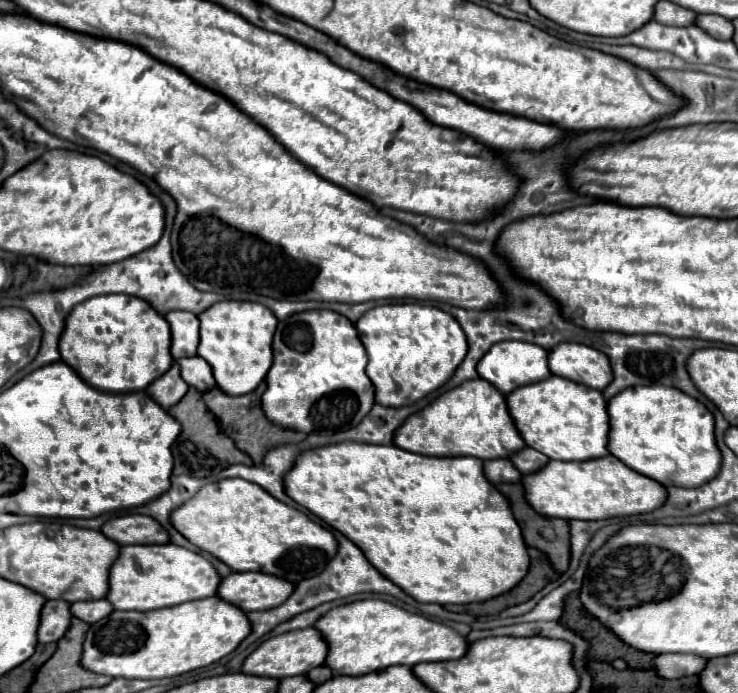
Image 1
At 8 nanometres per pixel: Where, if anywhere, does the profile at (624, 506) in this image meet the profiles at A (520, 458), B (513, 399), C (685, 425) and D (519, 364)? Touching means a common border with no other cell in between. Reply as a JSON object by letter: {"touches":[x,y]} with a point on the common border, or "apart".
{"A":{"touches":[537,470]},"B":{"touches":[579,460]},"C":{"touches":[636,471]},"D":"apart"}

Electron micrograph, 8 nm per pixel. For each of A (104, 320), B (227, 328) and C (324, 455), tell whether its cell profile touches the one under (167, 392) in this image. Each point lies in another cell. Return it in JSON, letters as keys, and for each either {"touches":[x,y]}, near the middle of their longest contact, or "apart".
{"A":{"touches":[158,377]},"B":"apart","C":"apart"}

